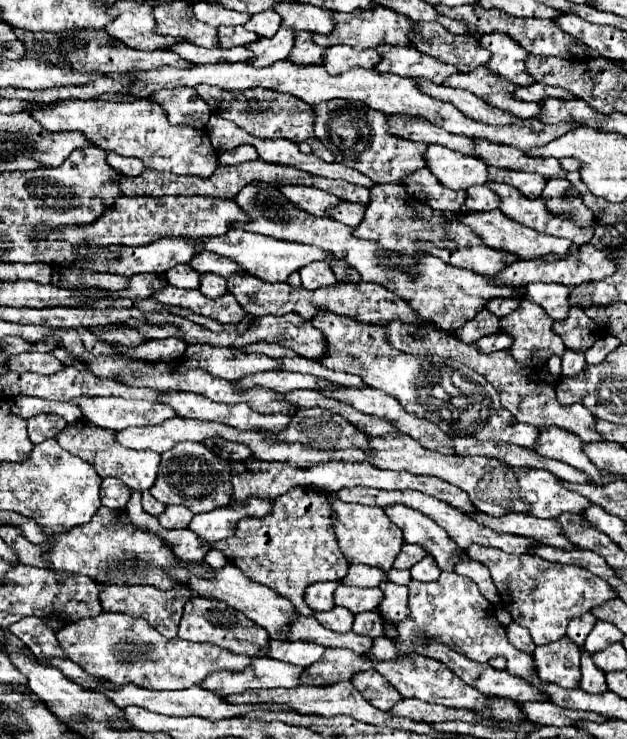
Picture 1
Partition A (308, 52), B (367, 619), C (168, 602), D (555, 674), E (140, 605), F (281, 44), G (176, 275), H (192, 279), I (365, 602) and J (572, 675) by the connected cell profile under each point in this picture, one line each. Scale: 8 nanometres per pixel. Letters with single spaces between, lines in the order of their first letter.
A
B
C E
D J
F
G H
I

